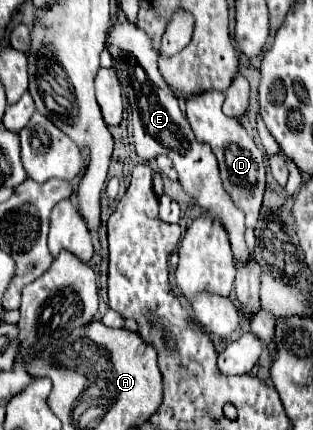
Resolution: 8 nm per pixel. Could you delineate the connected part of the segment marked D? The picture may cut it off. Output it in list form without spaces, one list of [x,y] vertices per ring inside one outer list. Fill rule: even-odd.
[[[207,91],[199,97],[193,97],[187,101],[187,119],[191,123],[191,129],[197,137],[197,141],[207,143],[211,151],[215,153],[221,169],[221,181],[227,193],[231,195],[237,209],[245,213],[245,225],[249,229],[255,229],[255,221],[259,221],[259,211],[263,205],[265,195],[265,163],[263,153],[251,139],[251,135],[245,131],[239,119],[227,117],[223,113],[223,101],[225,95],[221,91]]]

